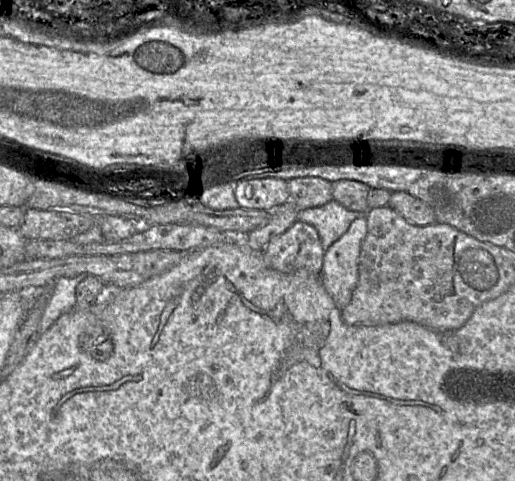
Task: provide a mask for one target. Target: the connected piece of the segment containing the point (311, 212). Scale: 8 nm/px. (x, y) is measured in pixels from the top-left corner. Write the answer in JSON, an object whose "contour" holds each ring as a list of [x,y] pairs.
{"contour":[[[332,199],[320,207],[298,210],[297,220],[316,229],[325,253],[347,231],[353,220],[361,215],[365,214],[351,211]]]}

